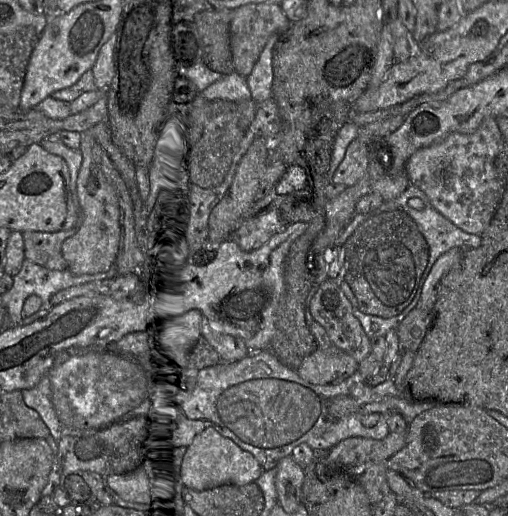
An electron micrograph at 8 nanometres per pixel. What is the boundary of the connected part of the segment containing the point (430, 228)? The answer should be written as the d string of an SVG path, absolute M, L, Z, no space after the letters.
M410 184L408 188L397 198L391 201L383 201L382 205L377 210L379 210L379 212L403 210L418 225L419 231L426 239L430 251L428 265L422 275L422 280L424 281L426 281L427 277L429 276L435 262L445 252L452 248L473 249L479 247L481 244L480 235L470 234L462 231L442 214L440 214L436 209L434 209L425 193L412 184Z

